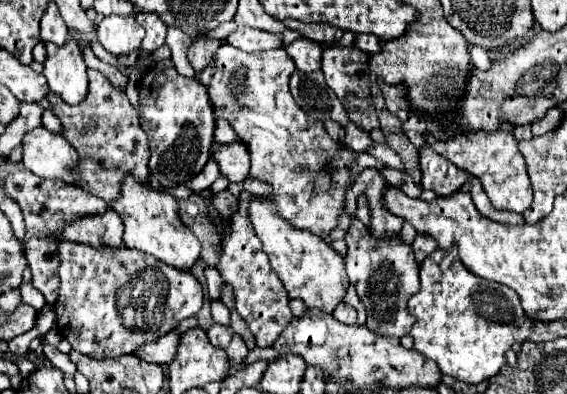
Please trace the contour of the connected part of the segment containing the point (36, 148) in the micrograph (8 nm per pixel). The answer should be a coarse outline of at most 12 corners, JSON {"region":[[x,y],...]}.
{"region":[[40,125],[24,137],[22,163],[44,179],[78,185],[78,157]]}

